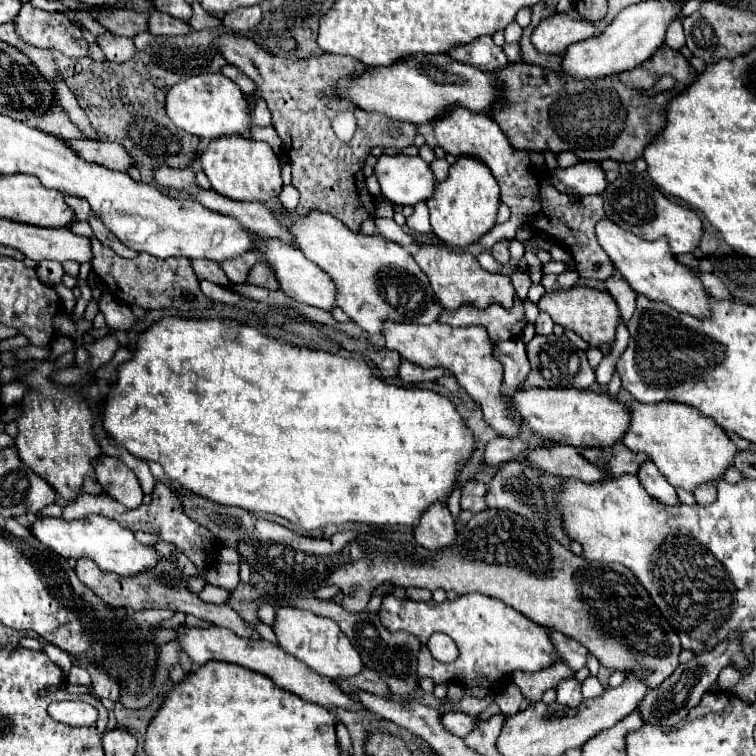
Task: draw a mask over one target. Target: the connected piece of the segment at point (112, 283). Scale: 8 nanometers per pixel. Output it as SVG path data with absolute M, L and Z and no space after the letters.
M91 239L93 243L93 271L101 277L101 281L107 285L109 293L129 305L137 305L141 309L171 309L171 313L187 315L191 311L201 311L213 307L213 301L203 295L199 289L199 279L195 277L195 271L191 269L191 261L187 257L169 257L169 259L157 259L149 253L141 253L135 259L123 259L117 253L113 253L109 247L101 245L97 239Z

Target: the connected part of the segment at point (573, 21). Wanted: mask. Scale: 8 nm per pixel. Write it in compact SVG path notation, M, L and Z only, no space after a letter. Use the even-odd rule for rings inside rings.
M571 9L567 13L557 13L553 17L543 19L539 23L539 27L535 29L531 41L533 41L535 49L541 53L563 55L569 45L589 39L595 33L597 33L595 25L591 21L579 17L579 13L575 13L575 9Z

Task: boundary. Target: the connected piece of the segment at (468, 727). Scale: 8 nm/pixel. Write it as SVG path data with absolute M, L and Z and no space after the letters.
M461 711L443 715L445 729L449 729L453 735L459 735L459 737L465 737L469 731L473 731L475 723L477 723L477 717L471 717L471 715L461 713Z

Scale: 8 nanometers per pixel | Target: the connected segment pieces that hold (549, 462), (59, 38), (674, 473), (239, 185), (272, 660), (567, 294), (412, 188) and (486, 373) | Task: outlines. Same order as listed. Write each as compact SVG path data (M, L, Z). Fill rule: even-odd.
M567 445L539 447L529 453L527 461L531 463L531 467L539 471L563 479L579 479L583 483L599 483L607 479L607 475L599 467L591 465L577 447Z
M25 3L17 15L17 31L35 47L57 49L75 59L89 55L83 31L61 13L49 13Z
M639 401L627 405L631 409L631 425L623 443L631 451L647 453L673 487L695 491L707 481L717 483L725 471L733 467L733 459L737 455L735 443L711 417L699 413L695 407L683 403L645 405Z
M221 137L209 141L207 149L201 153L201 167L211 181L211 189L223 197L235 201L259 201L267 203L279 197L283 189L279 159L267 143L259 143L247 137Z
M179 627L177 633L179 633L177 641L179 641L181 649L187 651L189 657L197 665L203 665L207 661L239 663L241 667L247 667L247 669L253 669L253 671L259 671L259 673L271 677L277 687L287 689L291 693L297 693L301 699L325 705L327 709L343 707L343 709L353 709L353 711L367 713L365 707L359 701L355 701L355 697L349 697L349 695L341 693L339 687L331 679L327 681L327 677L319 677L315 671L307 669L307 665L303 665L303 661L291 657L289 653L283 653L283 649L279 649L279 645L273 645L273 643L263 641L263 639L259 639L259 641L243 639L243 637L237 637L235 633L231 633L231 629L225 629L225 627L207 627L207 629Z
M571 287L567 291L555 291L545 293L545 297L539 301L539 311L545 311L553 317L553 321L561 327L573 329L583 341L587 341L593 347L599 347L601 343L613 343L617 325L621 323L621 313L615 303L615 299L607 291L591 289L591 287Z
M381 155L375 165L383 195L395 205L415 205L429 201L437 179L419 155Z
M387 323L385 325L387 349L397 351L403 359L427 367L443 367L455 375L459 385L481 405L485 421L507 439L513 439L521 433L521 423L515 417L515 411L505 395L501 395L503 367L493 357L495 343L487 339L487 329L473 327L449 327L443 323L417 325L417 323Z

